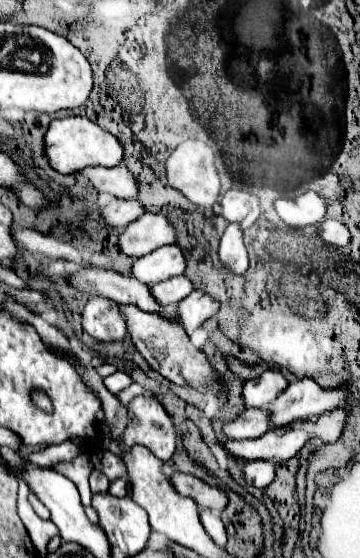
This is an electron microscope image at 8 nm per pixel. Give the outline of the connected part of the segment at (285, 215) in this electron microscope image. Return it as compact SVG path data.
M305 189L295 197L283 197L275 201L279 217L291 227L309 227L321 223L327 213L327 197L313 189Z

